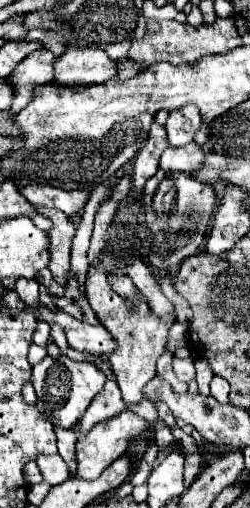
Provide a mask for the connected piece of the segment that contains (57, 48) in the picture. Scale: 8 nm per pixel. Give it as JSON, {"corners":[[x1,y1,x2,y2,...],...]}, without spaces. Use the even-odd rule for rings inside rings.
{"corners":[[31,29,25,37,25,41,39,41,45,49,49,49,55,57,59,57,65,51,65,43,55,35,53,31,41,31,41,29]]}

